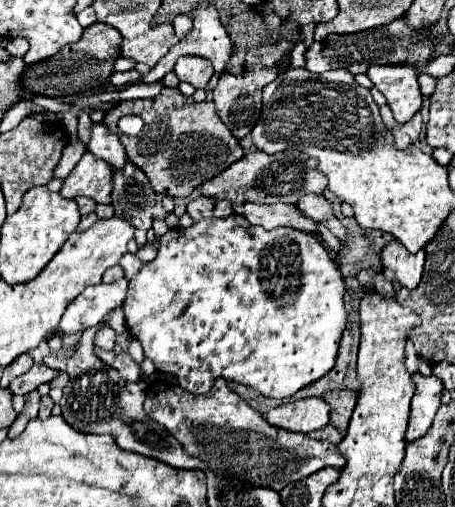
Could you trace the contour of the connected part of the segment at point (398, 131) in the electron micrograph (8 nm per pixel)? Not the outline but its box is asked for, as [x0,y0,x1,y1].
[381,105,421,149]

